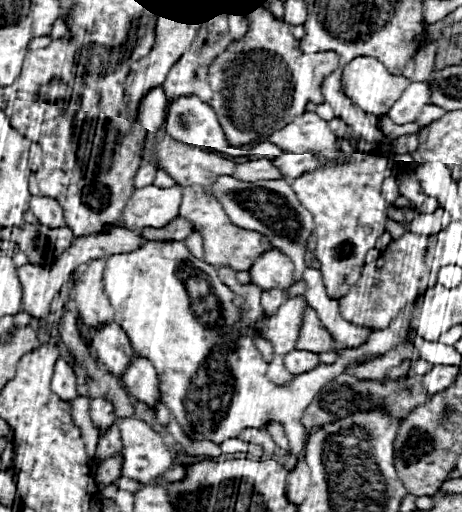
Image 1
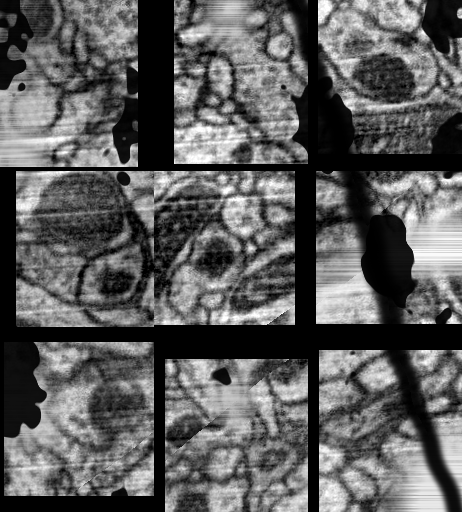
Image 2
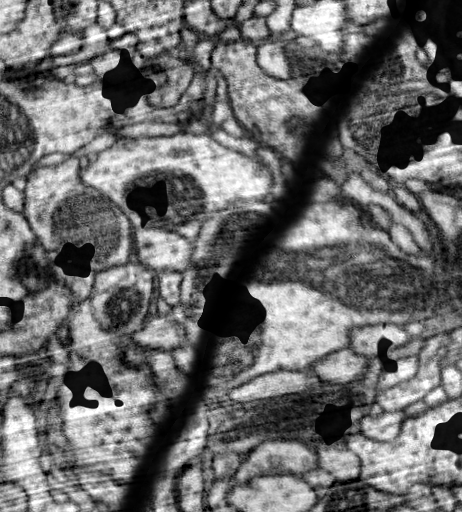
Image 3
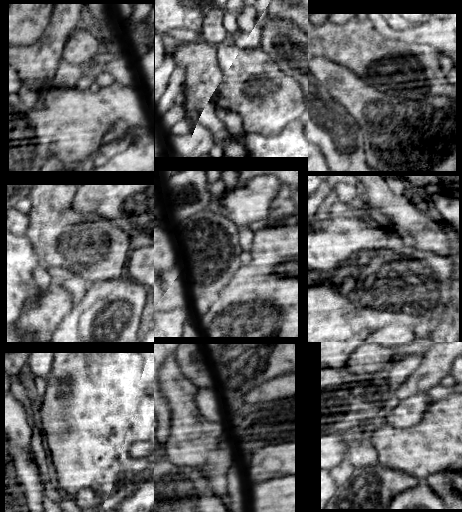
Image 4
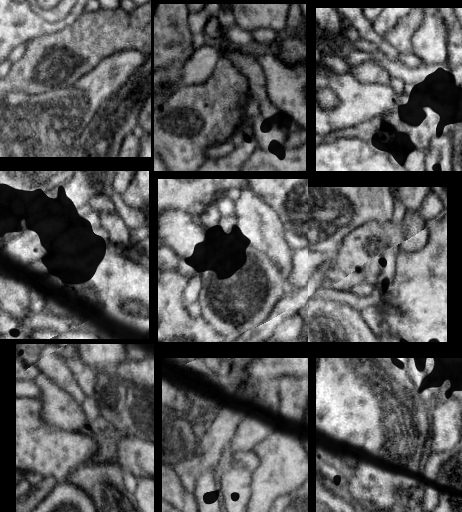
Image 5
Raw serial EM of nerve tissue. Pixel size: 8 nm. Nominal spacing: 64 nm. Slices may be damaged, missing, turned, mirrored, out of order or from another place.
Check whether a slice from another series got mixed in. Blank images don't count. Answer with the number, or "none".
none

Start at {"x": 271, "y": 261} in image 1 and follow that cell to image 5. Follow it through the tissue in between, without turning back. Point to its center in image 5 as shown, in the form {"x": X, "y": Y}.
{"x": 174, "y": 229}

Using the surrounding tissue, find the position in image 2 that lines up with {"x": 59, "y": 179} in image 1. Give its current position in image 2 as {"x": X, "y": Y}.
{"x": 194, "y": 449}

